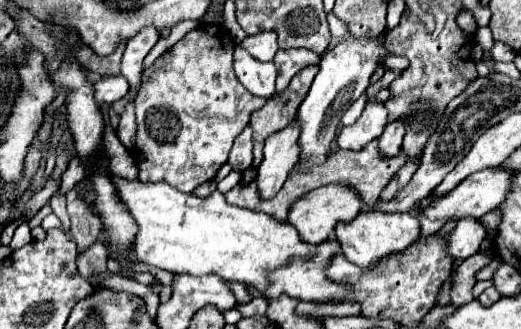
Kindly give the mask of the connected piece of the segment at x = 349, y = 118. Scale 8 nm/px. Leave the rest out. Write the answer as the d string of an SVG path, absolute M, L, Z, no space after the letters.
M360 95L350 107L348 107L348 111L342 115L342 125L352 125L358 117L360 117L360 113L362 113L362 109L364 109L364 105L366 105L366 95Z

